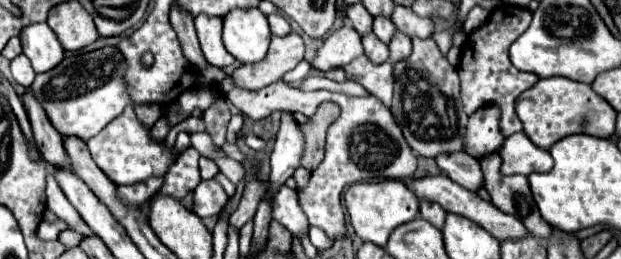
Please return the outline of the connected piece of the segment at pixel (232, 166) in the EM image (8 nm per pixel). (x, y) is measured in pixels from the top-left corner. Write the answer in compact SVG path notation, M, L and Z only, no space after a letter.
M224 157L224 159L218 159L216 165L218 165L218 169L220 169L234 185L238 185L238 183L244 179L246 169L244 169L242 163L238 163L238 161L230 159L230 157Z

